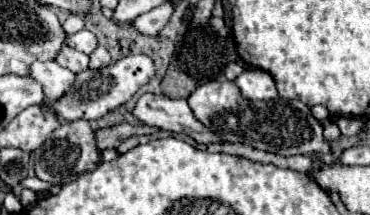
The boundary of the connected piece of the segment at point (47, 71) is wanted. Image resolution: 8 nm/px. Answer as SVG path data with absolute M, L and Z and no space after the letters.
M34 61L30 75L42 83L44 93L50 101L62 97L74 81L74 73L66 67L60 67L56 61Z

